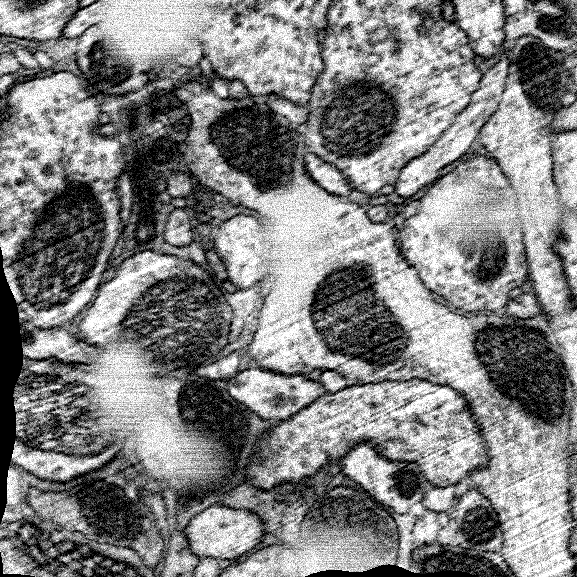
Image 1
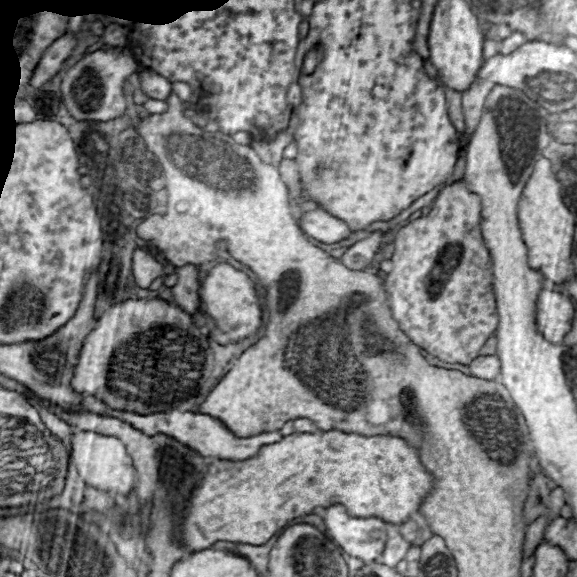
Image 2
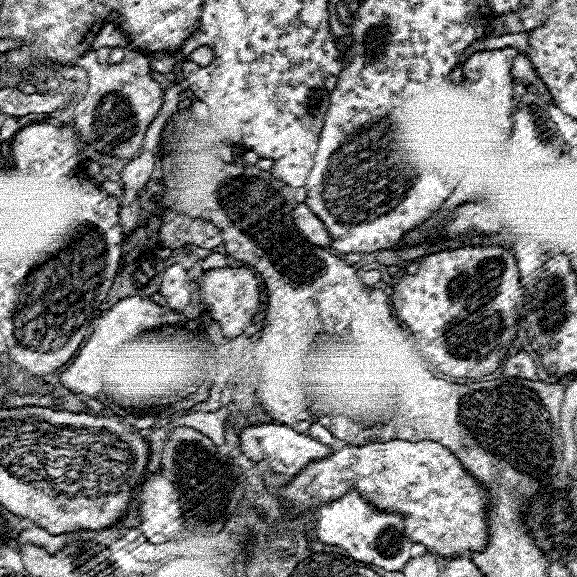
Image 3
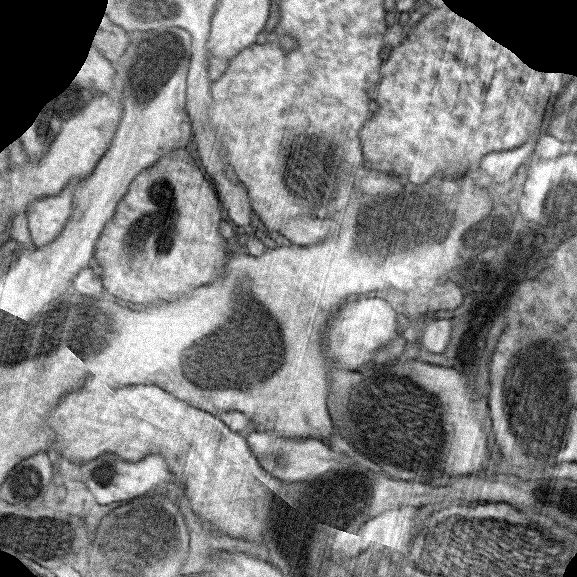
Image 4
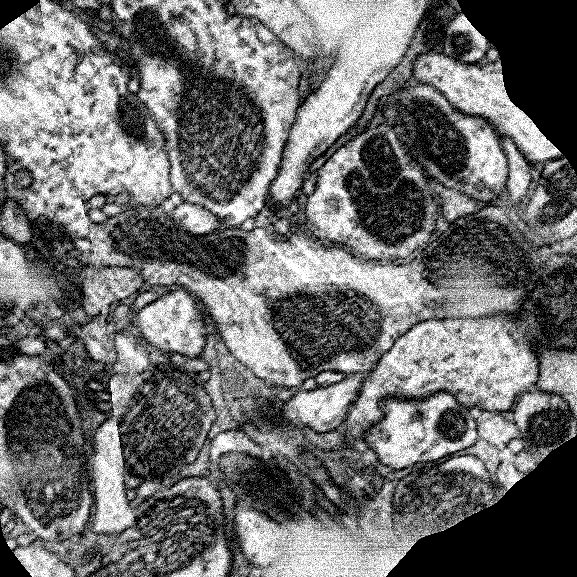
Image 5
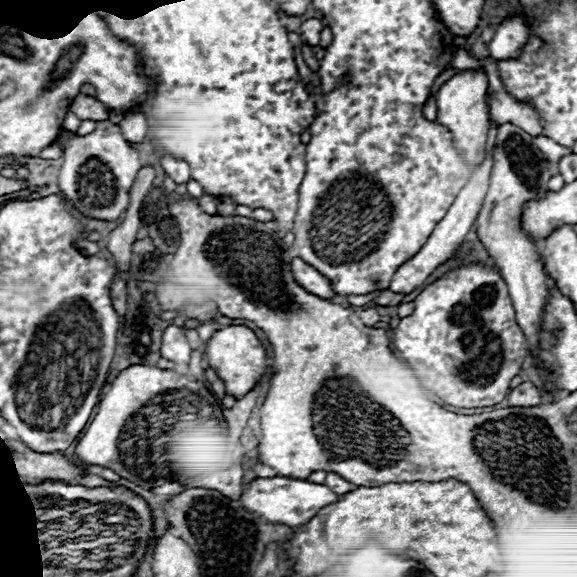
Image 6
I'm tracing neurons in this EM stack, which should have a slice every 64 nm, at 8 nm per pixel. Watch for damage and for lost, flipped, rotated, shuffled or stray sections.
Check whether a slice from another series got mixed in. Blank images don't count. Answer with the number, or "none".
none

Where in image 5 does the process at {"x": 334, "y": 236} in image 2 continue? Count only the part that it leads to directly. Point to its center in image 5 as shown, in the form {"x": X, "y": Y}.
{"x": 197, "y": 222}

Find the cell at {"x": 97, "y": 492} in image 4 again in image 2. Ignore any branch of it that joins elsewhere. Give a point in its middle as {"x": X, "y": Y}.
{"x": 365, "y": 538}

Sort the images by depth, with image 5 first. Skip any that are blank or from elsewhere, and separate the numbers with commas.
5, 3, 6, 1, 4, 2

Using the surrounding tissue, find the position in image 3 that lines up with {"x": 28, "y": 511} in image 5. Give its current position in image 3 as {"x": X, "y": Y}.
{"x": 12, "y": 325}

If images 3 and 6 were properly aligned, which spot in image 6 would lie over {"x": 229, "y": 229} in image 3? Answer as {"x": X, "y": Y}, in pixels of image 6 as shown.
{"x": 221, "y": 287}

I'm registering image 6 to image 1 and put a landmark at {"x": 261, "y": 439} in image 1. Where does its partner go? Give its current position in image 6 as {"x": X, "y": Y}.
{"x": 269, "y": 547}

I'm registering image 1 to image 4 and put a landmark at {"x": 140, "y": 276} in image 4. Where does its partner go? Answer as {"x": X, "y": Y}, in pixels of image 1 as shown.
{"x": 476, "y": 282}

